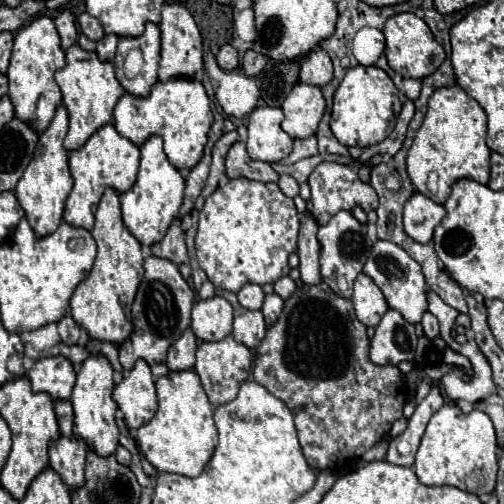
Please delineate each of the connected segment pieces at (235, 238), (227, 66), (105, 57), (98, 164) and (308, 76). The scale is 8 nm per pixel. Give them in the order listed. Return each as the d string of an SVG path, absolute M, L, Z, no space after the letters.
M234 178L228 180L224 186L216 188L206 198L206 204L200 211L198 228L196 232L196 256L200 268L206 272L208 280L222 290L228 292L238 292L244 284L254 282L254 284L266 284L266 282L276 282L282 276L288 276L290 266L288 266L288 256L296 252L296 240L298 240L298 212L294 208L292 198L282 194L278 184L274 182L254 182L254 180L244 180L244 178Z
M224 44L218 50L216 60L218 60L218 66L224 70L236 70L238 68L238 52L230 44Z
M114 34L104 36L104 40L98 40L98 48L96 48L98 58L102 62L112 62L114 54L116 54L116 46L118 46L118 36L114 36Z
M114 124L102 126L98 132L90 136L84 148L70 152L70 174L74 180L74 188L66 200L64 208L64 222L76 228L92 230L94 226L94 212L106 188L114 188L118 194L132 188L138 174L138 160L140 148L134 146L128 138L120 136Z
M316 48L304 56L300 66L300 82L312 86L326 86L332 80L332 62L326 50Z

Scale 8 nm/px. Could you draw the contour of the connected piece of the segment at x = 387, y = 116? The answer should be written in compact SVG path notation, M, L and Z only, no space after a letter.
M354 66L348 68L336 94L330 128L338 142L344 146L374 146L382 142L396 124L394 108L400 102L400 92L390 76L378 66Z

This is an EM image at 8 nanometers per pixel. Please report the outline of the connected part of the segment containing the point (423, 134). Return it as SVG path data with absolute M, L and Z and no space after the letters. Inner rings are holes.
M458 84L450 88L438 88L430 102L424 122L414 136L414 144L408 150L408 176L416 190L438 204L444 204L450 196L450 188L460 178L470 178L480 184L488 184L490 178L490 148L486 146L486 112L480 104L468 96ZM430 172L438 174L438 192L430 194L426 178Z

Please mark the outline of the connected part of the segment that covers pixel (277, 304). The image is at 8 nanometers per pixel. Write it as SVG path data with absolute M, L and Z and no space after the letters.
M268 294L266 296L264 306L262 306L262 314L264 314L266 326L272 326L278 320L278 316L282 312L282 306L284 306L284 300L278 294Z

